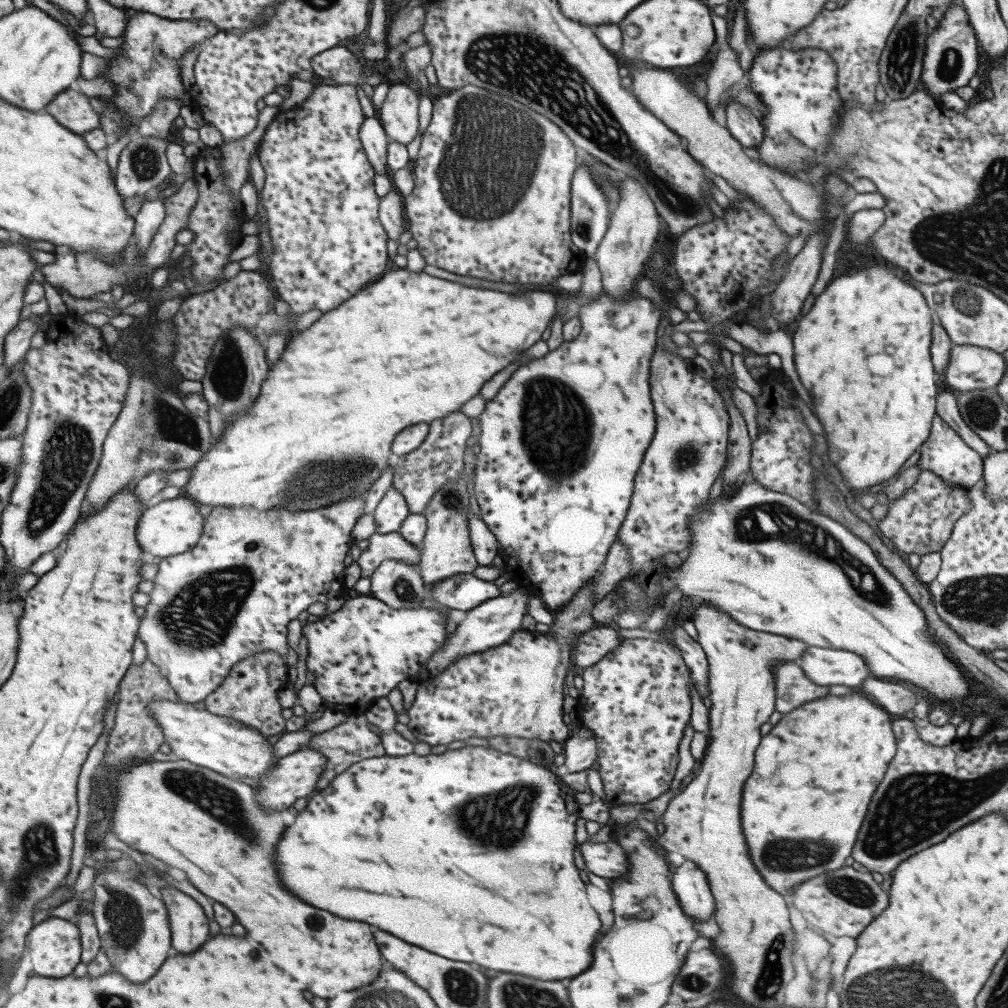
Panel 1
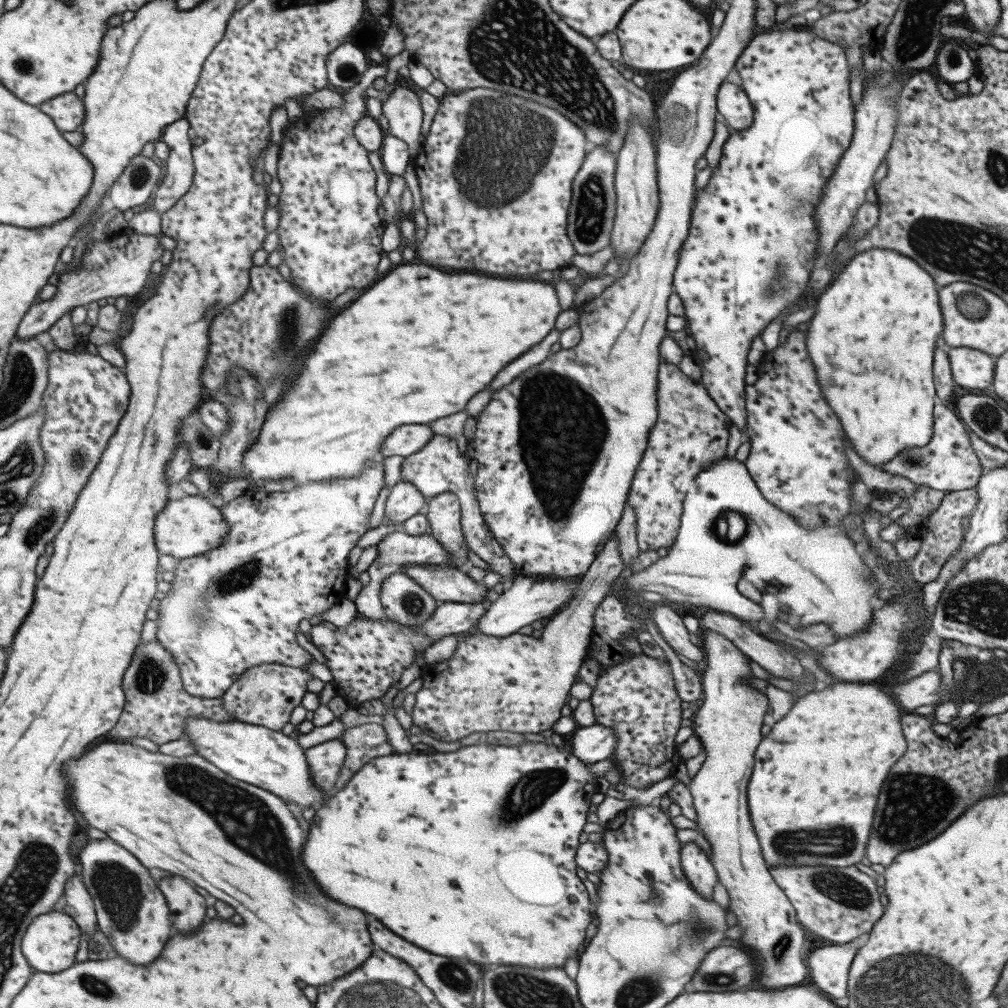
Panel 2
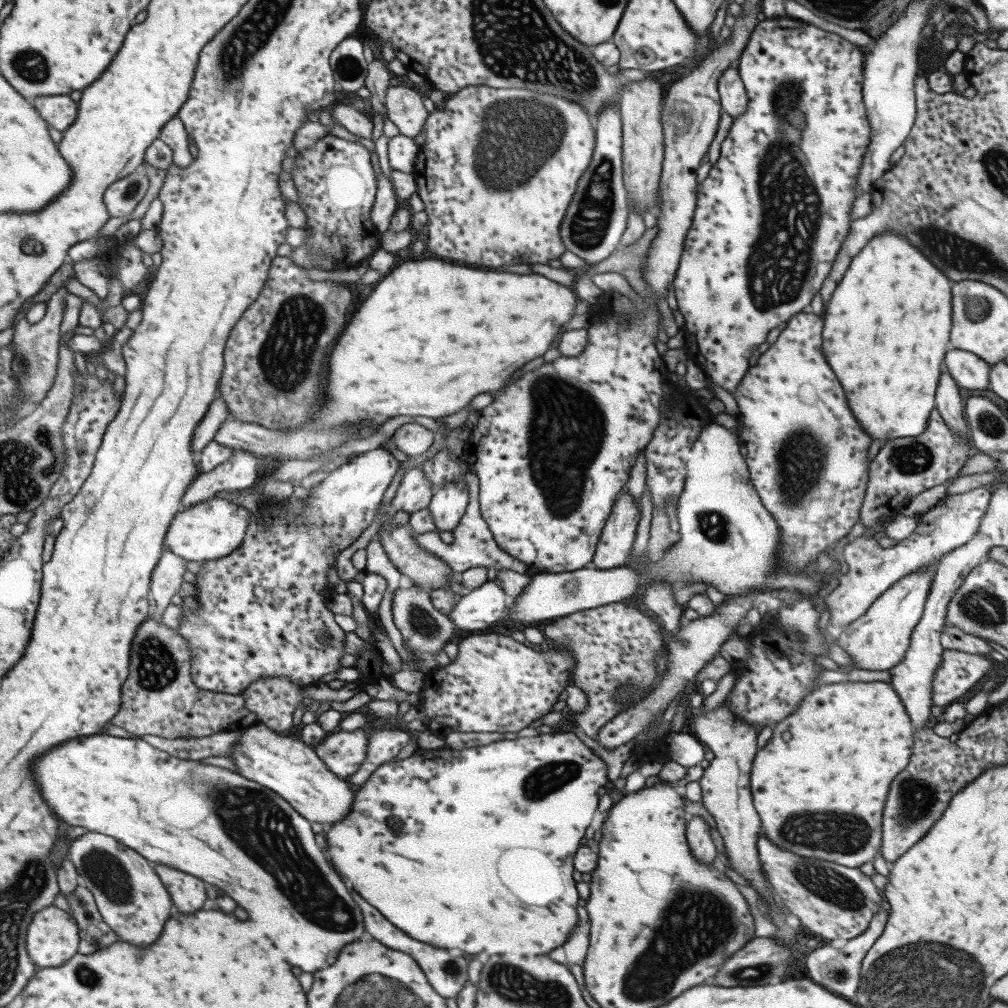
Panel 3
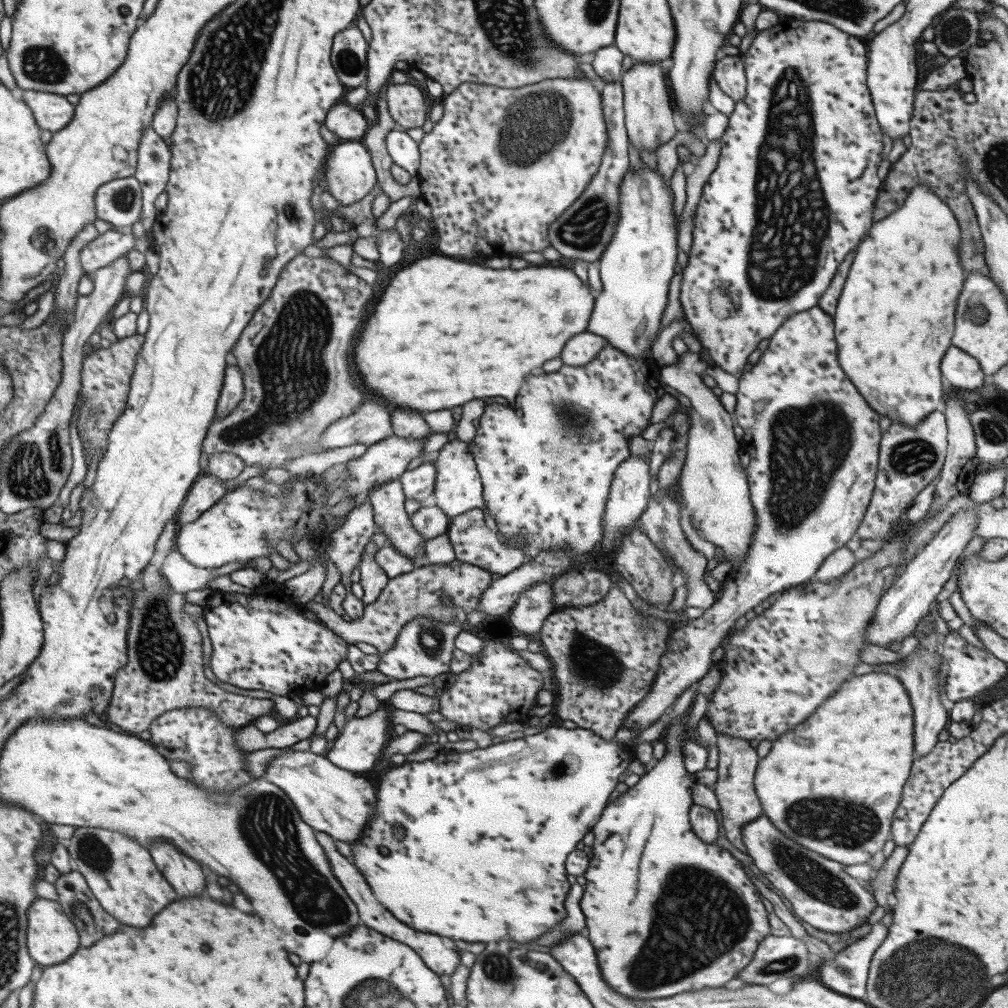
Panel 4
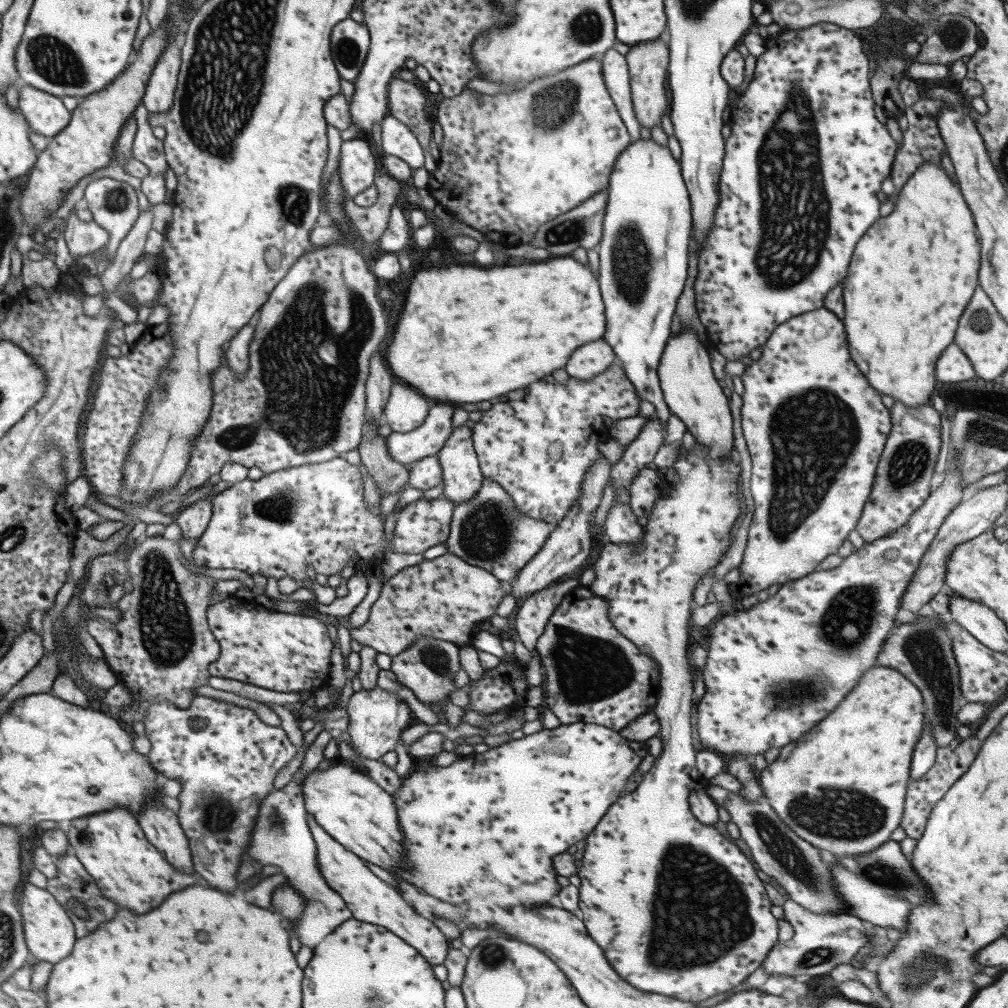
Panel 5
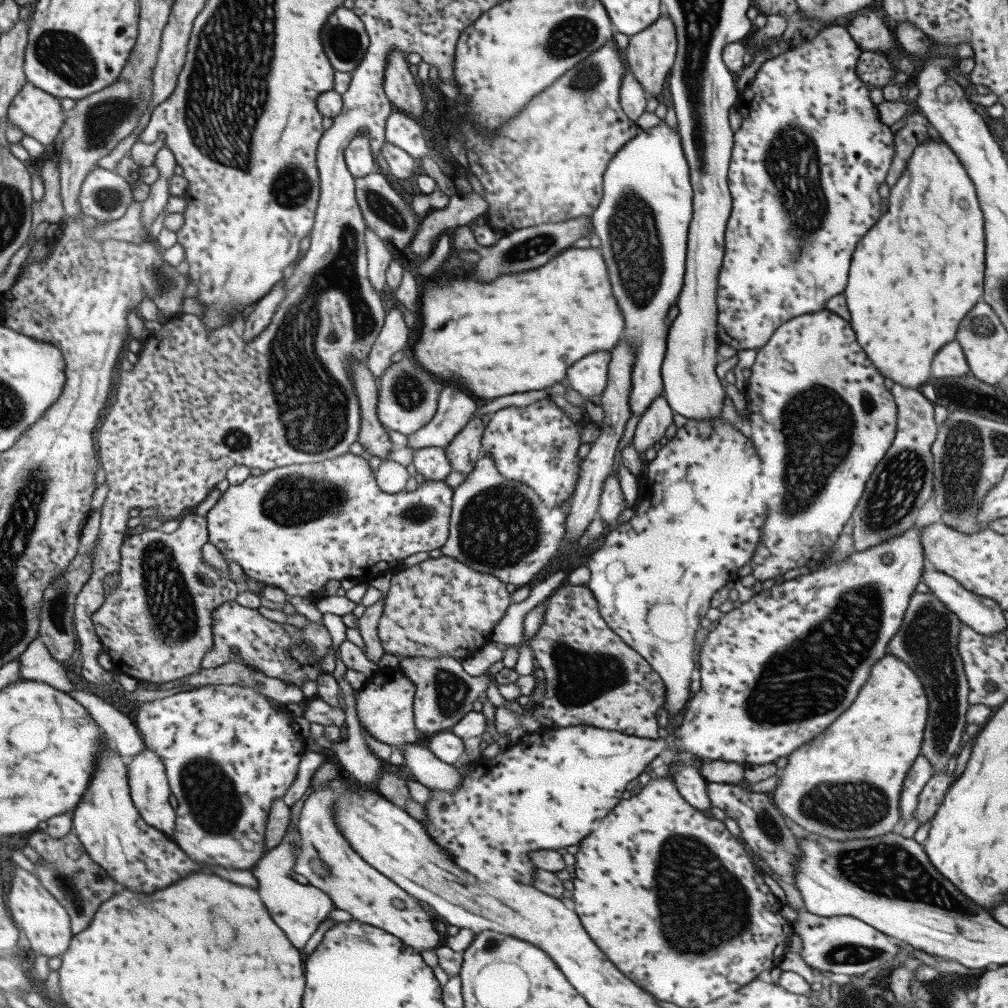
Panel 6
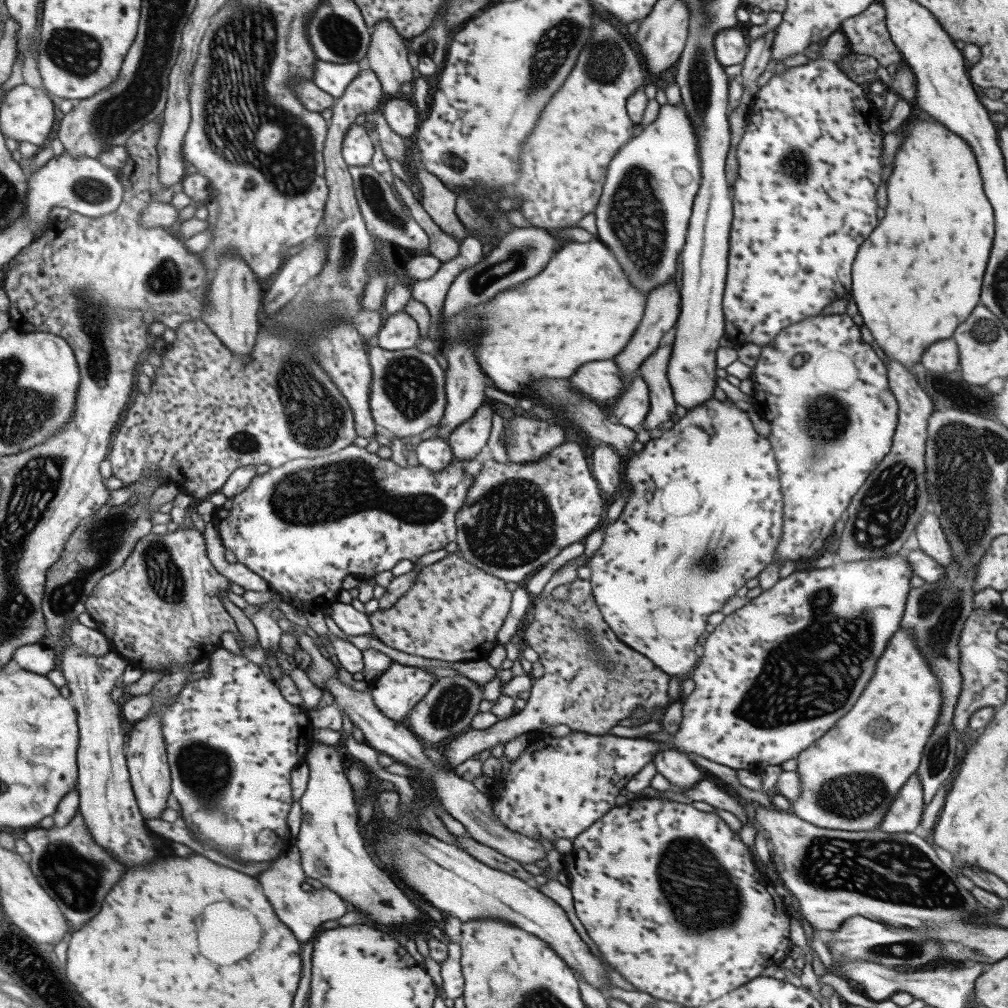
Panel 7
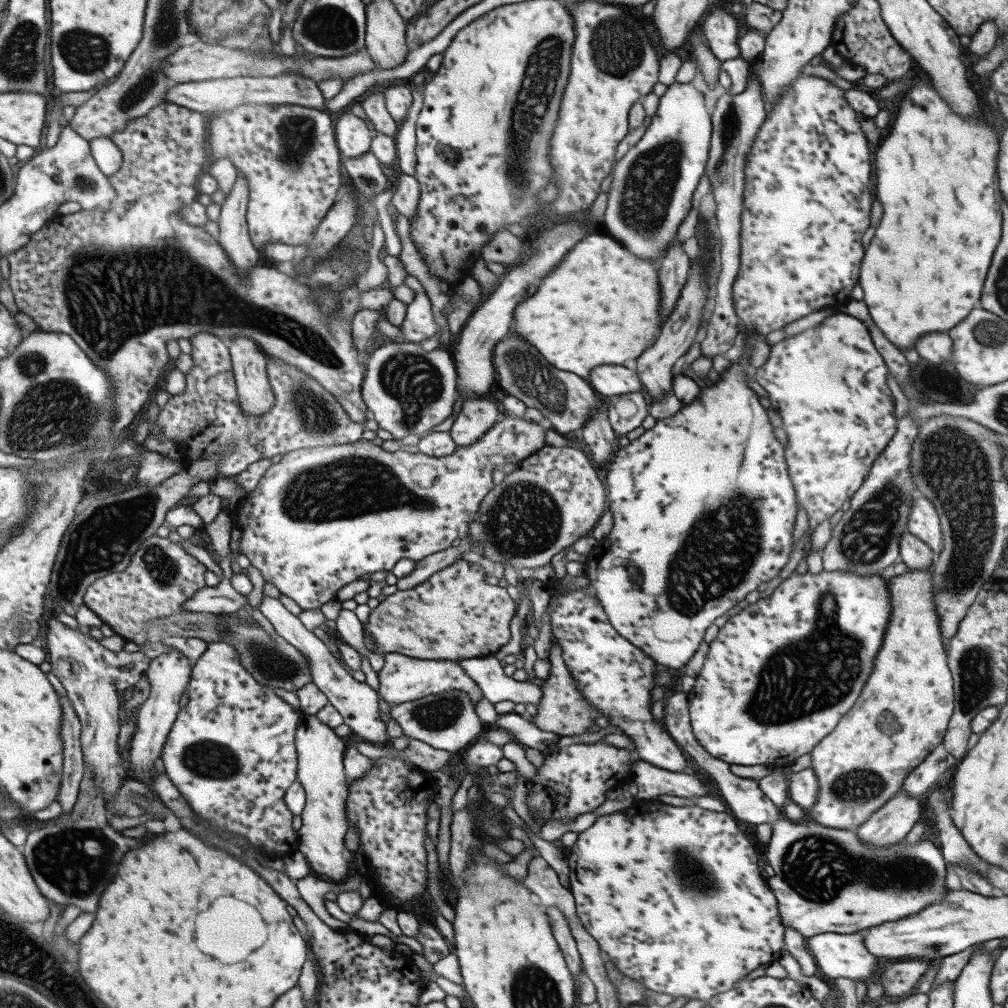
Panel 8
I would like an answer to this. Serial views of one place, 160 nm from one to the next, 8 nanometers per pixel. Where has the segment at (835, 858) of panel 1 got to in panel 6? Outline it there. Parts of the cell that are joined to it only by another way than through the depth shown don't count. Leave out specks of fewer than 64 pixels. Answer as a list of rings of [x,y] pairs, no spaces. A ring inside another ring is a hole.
[[[883,656],[871,666],[869,680],[861,686],[853,704],[839,714],[827,730],[786,756],[785,768],[777,772],[778,785],[769,793],[771,801],[797,826],[821,838],[867,839],[895,832],[902,823],[899,812],[901,784],[911,762],[920,754],[927,711],[926,693],[911,667],[896,656]]]

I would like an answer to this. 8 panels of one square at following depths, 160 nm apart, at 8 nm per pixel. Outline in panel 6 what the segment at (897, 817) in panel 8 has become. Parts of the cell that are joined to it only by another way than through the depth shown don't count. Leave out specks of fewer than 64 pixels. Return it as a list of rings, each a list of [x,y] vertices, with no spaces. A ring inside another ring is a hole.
[[[919,754],[906,772],[906,777],[901,784],[899,812],[902,822],[911,818],[917,806],[917,797],[932,773],[933,770],[929,761]]]

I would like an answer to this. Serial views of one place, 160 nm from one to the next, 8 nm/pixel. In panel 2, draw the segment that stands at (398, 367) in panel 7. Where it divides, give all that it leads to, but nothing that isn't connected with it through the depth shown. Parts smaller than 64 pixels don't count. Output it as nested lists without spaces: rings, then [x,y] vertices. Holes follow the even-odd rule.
[[[408,424],[395,427],[381,443],[379,457],[409,456],[421,450],[434,434],[427,425]]]

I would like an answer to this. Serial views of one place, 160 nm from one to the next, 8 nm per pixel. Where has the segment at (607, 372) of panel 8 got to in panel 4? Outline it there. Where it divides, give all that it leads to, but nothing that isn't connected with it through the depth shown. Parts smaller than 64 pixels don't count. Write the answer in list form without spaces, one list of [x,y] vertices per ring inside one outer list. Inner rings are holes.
[[[585,331],[565,342],[559,358],[567,366],[583,366],[587,361],[595,358],[606,343],[605,338]]]

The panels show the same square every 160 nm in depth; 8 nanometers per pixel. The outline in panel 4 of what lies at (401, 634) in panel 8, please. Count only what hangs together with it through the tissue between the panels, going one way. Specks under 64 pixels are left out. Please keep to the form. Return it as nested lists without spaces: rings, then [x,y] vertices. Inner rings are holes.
[[[451,560],[451,562],[445,564],[445,566],[427,564],[425,566],[414,567],[413,570],[407,572],[407,574],[399,574],[399,577],[389,579],[383,590],[381,590],[379,597],[371,602],[371,604],[363,607],[363,616],[357,618],[357,620],[345,622],[345,620],[342,620],[339,616],[335,615],[333,609],[329,605],[323,605],[322,603],[317,603],[312,600],[307,601],[305,606],[313,612],[323,626],[329,629],[335,636],[342,638],[349,645],[354,645],[356,642],[365,642],[365,644],[371,644],[371,646],[376,648],[379,654],[381,654],[387,652],[387,650],[394,645],[394,642],[398,637],[398,632],[401,631],[403,626],[405,626],[405,623],[410,622],[411,619],[423,617],[425,619],[431,619],[431,621],[453,623],[453,621],[456,620],[453,611],[454,608],[461,608],[465,613],[473,612],[473,610],[476,610],[478,607],[481,593],[489,587],[489,583],[491,583],[491,574],[487,573],[485,570],[482,570],[477,566],[465,564],[465,562],[459,562],[459,560]],[[442,598],[448,598],[453,609],[446,609],[442,605]]]

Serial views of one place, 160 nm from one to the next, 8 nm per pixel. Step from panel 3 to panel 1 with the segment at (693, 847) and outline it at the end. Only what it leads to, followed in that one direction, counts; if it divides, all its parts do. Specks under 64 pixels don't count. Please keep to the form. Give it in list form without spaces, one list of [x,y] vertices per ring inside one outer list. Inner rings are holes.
[[[685,859],[675,867],[670,883],[687,916],[703,922],[714,912],[714,898],[705,873],[694,862]]]

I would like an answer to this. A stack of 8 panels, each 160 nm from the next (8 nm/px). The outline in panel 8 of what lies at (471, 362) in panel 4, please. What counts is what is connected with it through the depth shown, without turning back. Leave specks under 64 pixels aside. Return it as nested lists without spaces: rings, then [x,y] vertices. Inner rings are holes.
[[[597,228],[577,242],[575,248],[568,250],[567,258],[562,262],[539,282],[533,296],[525,298],[515,308],[513,332],[531,342],[551,366],[573,372],[584,380],[591,368],[599,364],[623,364],[625,360],[635,360],[655,338],[655,330],[661,324],[657,268],[651,261],[647,264],[631,251],[627,252],[620,242]]]

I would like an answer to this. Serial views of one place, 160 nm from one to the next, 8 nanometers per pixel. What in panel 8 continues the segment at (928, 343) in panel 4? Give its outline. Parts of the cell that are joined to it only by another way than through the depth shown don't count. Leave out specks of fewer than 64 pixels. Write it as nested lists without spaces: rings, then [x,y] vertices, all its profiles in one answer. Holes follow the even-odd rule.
[[[915,78],[915,82],[913,82],[913,86],[905,92],[905,94],[898,98],[897,103],[897,112],[895,112],[895,120],[891,122],[891,128],[888,130],[889,134],[882,139],[878,146],[873,147],[873,161],[872,168],[874,169],[874,178],[873,178],[873,197],[879,200],[879,204],[881,204],[881,210],[883,210],[883,216],[881,216],[881,222],[879,222],[879,226],[875,228],[875,234],[873,234],[873,238],[869,240],[869,246],[865,248],[865,254],[863,254],[863,262],[861,262],[861,270],[859,270],[859,278],[858,284],[861,287],[863,292],[863,301],[867,305],[867,310],[869,311],[869,316],[871,320],[874,322],[874,325],[883,333],[883,336],[887,337],[887,340],[894,344],[897,350],[913,350],[915,348],[914,342],[917,337],[921,335],[930,333],[930,332],[941,332],[941,330],[947,330],[947,328],[951,328],[951,326],[955,326],[958,322],[961,322],[963,318],[969,314],[969,311],[972,308],[978,306],[979,302],[979,292],[981,292],[981,286],[983,286],[983,280],[985,280],[985,274],[987,274],[987,268],[989,268],[989,262],[991,262],[991,254],[993,254],[993,248],[997,246],[997,242],[999,242],[999,232],[1001,232],[1001,208],[999,208],[998,200],[995,200],[995,196],[997,196],[997,186],[996,186],[996,157],[998,156],[997,149],[999,149],[999,142],[997,142],[997,138],[995,138],[995,132],[993,132],[993,128],[987,124],[987,122],[983,118],[963,118],[963,116],[959,116],[959,114],[955,114],[955,112],[951,112],[949,110],[949,106],[947,106],[947,102],[943,102],[939,94],[935,94],[935,90],[931,90],[931,86],[929,86],[929,82],[927,82],[927,78],[918,79]]]

